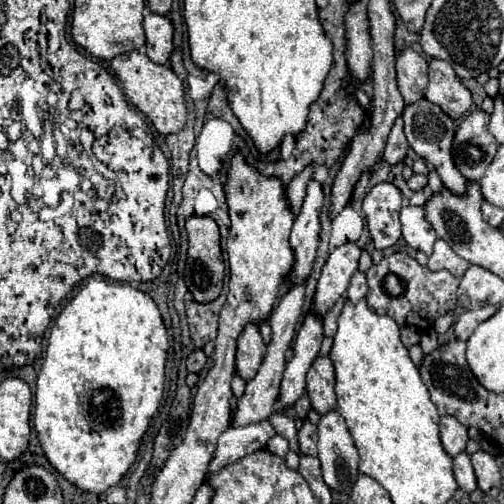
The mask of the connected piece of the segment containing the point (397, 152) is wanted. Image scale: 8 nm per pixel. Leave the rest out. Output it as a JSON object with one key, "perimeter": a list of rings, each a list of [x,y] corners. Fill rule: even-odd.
{"perimeter":[[[401,116],[395,120],[395,124],[393,124],[393,128],[391,128],[391,132],[389,132],[389,140],[387,140],[387,146],[385,146],[385,150],[383,150],[383,160],[387,162],[387,164],[397,164],[397,162],[401,162],[403,158],[405,158],[405,154],[407,154],[407,138],[405,138],[405,134],[403,134],[403,120],[401,120]]]}

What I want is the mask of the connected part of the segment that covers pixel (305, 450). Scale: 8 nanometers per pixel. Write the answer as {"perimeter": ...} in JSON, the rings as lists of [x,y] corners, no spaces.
{"perimeter":[[[305,420],[301,430],[299,430],[299,450],[301,454],[307,454],[307,456],[317,456],[317,428]]]}

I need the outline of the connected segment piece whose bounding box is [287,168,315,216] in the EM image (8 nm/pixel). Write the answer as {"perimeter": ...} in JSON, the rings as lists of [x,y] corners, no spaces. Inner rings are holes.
{"perimeter":[[[305,168],[297,178],[291,180],[291,184],[287,186],[287,196],[293,208],[293,214],[297,216],[297,208],[301,208],[301,200],[305,198],[305,184],[309,182],[309,176],[313,176],[315,168]]]}

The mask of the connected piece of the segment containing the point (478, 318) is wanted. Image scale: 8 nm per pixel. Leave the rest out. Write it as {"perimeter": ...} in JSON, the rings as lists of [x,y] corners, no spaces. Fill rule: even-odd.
{"perimeter":[[[481,306],[481,308],[477,308],[477,310],[463,312],[463,314],[455,320],[455,324],[453,324],[455,336],[457,336],[459,340],[467,340],[481,322],[485,322],[489,316],[493,316],[495,310],[497,310],[495,306]]]}

